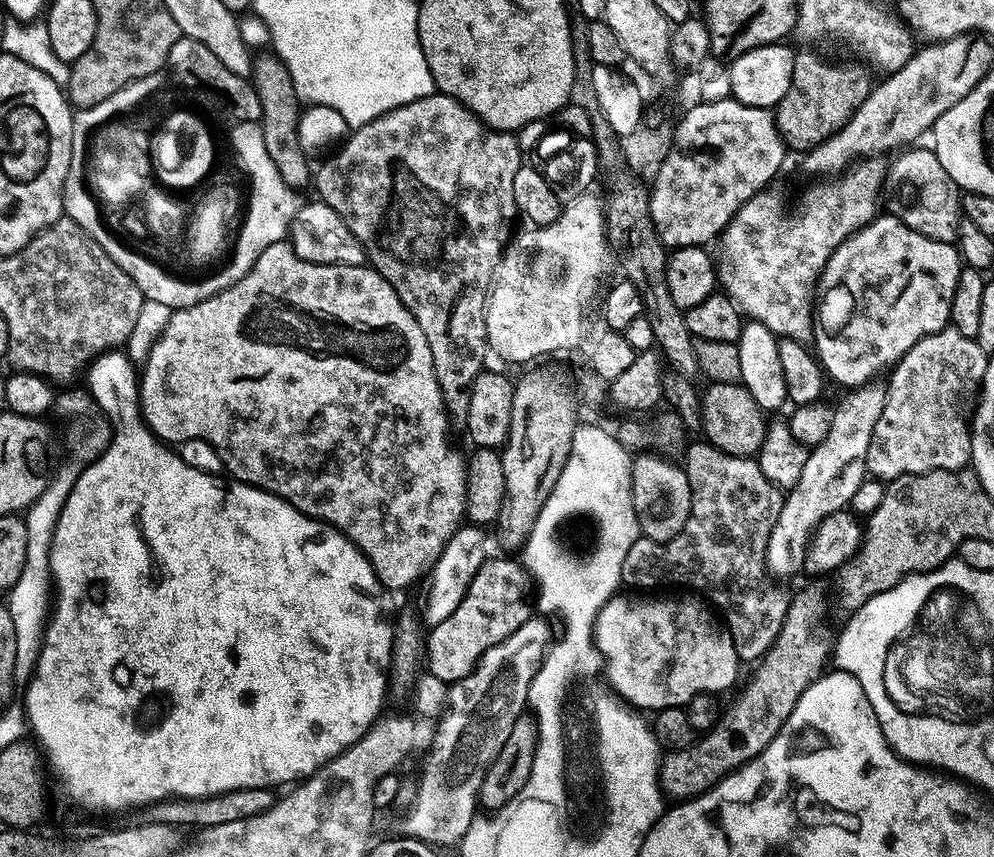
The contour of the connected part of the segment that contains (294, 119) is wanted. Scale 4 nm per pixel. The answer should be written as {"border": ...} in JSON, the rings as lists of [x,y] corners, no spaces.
{"border":[[[264,50],[252,61],[252,74],[250,77],[254,90],[258,94],[258,102],[262,102],[262,114],[259,118],[260,129],[262,130],[262,142],[266,142],[266,154],[270,154],[270,162],[278,166],[278,174],[291,188],[301,189],[302,184],[310,180],[310,168],[308,172],[309,157],[299,142],[299,122],[302,113],[302,101],[300,95],[294,90],[294,78],[290,78],[290,70],[284,65],[283,60],[276,55],[275,51]]]}

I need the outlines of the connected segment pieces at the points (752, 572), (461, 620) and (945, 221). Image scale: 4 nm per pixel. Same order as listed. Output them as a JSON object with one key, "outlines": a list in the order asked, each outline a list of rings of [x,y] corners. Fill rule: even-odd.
{"outlines":[[[[699,442],[688,448],[686,471],[692,487],[692,509],[684,529],[666,543],[640,537],[630,548],[622,562],[621,583],[634,590],[652,590],[664,584],[689,584],[697,593],[703,594],[718,609],[723,623],[734,642],[734,650],[741,661],[759,661],[768,652],[784,625],[790,592],[779,588],[768,570],[766,552],[771,531],[778,522],[778,514],[784,505],[785,493],[777,488],[766,474],[762,474],[759,459],[750,456],[735,456],[718,450],[713,444]]],[[[506,561],[497,564],[489,563],[487,574],[473,578],[468,593],[458,602],[458,610],[446,618],[446,622],[434,625],[426,638],[427,671],[447,682],[464,680],[476,668],[476,664],[498,642],[510,638],[518,626],[522,626],[530,618],[528,604],[512,592],[512,568]]],[[[912,146],[907,150],[901,151],[893,164],[886,172],[886,208],[888,204],[887,211],[901,220],[906,226],[910,226],[910,230],[918,230],[918,234],[926,234],[926,238],[934,238],[938,242],[946,242],[947,244],[956,244],[960,239],[960,222],[962,219],[962,190],[954,182],[954,178],[950,178],[950,174],[946,174],[946,170],[942,167],[942,162],[938,162],[935,151],[931,147],[925,146],[925,148],[916,148],[920,146]]]]}

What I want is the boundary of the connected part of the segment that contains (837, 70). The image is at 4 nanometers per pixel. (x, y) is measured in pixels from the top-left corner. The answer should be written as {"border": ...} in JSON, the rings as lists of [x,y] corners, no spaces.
{"border":[[[815,51],[796,52],[790,90],[786,90],[786,94],[774,109],[776,128],[785,145],[789,149],[797,148],[797,153],[800,154],[818,147],[822,142],[829,140],[835,132],[842,130],[842,126],[850,122],[858,106],[866,102],[869,92],[874,87],[873,81],[868,81],[867,67],[856,62],[827,64],[822,57],[815,56],[812,52]]]}

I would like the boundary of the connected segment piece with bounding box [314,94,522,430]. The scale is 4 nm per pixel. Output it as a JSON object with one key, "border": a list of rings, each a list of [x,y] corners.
{"border":[[[433,94],[398,106],[389,112],[383,112],[378,118],[366,122],[339,145],[336,153],[338,153],[337,156],[330,157],[317,172],[315,169],[315,195],[323,204],[330,206],[330,210],[337,212],[342,222],[346,222],[346,226],[350,226],[350,234],[354,234],[354,238],[358,238],[358,242],[364,248],[367,263],[375,268],[378,274],[382,274],[382,278],[386,278],[390,286],[394,286],[398,298],[402,298],[410,314],[414,314],[418,326],[422,326],[422,334],[426,334],[426,342],[430,342],[430,358],[434,358],[434,374],[438,378],[438,390],[442,390],[442,402],[448,415],[449,425],[453,429],[467,429],[472,383],[478,373],[485,371],[484,359],[490,356],[484,317],[484,307],[488,301],[488,287],[492,285],[494,266],[498,266],[500,257],[504,255],[504,249],[513,235],[512,219],[517,219],[518,216],[514,202],[514,174],[518,174],[518,170],[522,167],[522,160],[520,160],[522,153],[515,135],[487,128],[470,109],[459,104],[453,96]]]}

